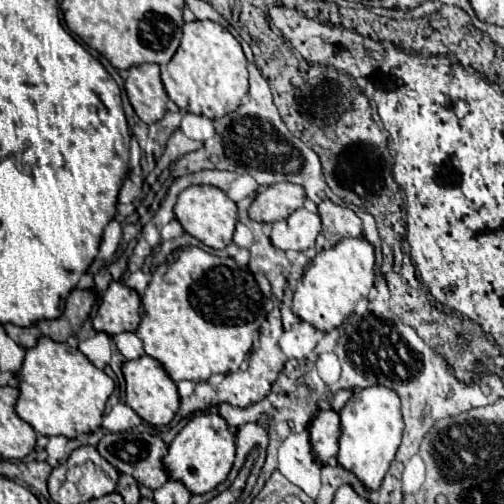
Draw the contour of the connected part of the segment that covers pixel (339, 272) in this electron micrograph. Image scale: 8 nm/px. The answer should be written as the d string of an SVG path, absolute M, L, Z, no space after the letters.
M364 238L338 242L334 248L322 250L304 270L292 300L292 312L320 332L332 332L346 316L354 312L358 300L366 298L374 286L374 246Z

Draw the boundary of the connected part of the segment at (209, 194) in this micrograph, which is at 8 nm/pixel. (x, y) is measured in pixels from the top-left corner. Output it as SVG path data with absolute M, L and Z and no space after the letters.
M190 186L184 192L180 192L178 202L174 206L174 214L190 236L198 238L202 244L214 250L222 250L232 242L232 234L238 222L236 202L232 202L220 188L214 186Z

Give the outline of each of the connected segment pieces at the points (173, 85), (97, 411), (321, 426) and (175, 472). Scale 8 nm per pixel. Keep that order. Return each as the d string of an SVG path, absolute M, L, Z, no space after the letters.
M210 20L186 22L182 32L174 58L162 68L162 82L170 100L182 112L202 114L210 120L234 112L248 92L246 56L240 42L224 26Z
M42 338L34 348L26 350L18 382L20 398L16 414L38 434L66 436L68 440L100 428L106 400L116 388L114 380L96 368L78 348L58 344L50 338Z
M324 410L312 420L310 444L312 444L312 452L318 462L328 464L336 456L338 436L340 436L340 424L338 424L336 412Z
M198 414L190 420L168 446L164 470L170 480L182 482L190 494L206 494L222 484L232 468L236 452L236 436L218 414Z

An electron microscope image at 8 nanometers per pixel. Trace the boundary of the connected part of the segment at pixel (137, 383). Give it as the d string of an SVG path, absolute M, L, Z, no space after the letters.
M142 356L142 358L126 362L122 366L122 372L124 372L124 378L126 378L126 404L142 420L146 420L152 426L170 424L170 420L176 416L176 412L180 408L180 396L178 396L174 380L166 374L164 366L150 356Z

